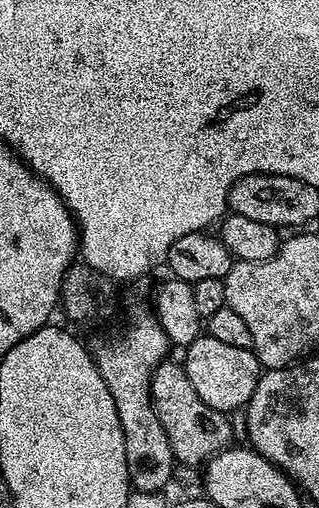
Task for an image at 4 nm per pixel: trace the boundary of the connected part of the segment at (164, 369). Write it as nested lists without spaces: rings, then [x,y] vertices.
[[[164,362],[157,366],[151,379],[151,401],[155,403],[157,418],[161,418],[161,426],[165,426],[165,438],[169,438],[176,461],[183,464],[206,465],[219,452],[232,447],[231,424],[228,413],[218,412],[209,402],[201,402],[197,398],[197,390],[193,390],[193,382],[185,374],[182,363]]]

